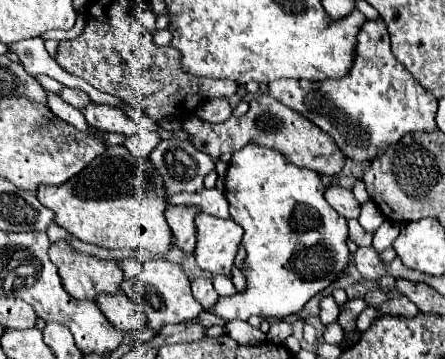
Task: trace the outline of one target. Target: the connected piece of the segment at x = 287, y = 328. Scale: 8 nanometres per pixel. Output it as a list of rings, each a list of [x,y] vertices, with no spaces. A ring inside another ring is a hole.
[[[279,321],[271,324],[266,337],[268,341],[272,341],[273,343],[283,343],[291,335],[292,325],[284,321]]]

